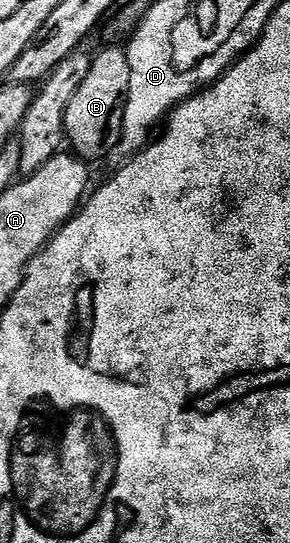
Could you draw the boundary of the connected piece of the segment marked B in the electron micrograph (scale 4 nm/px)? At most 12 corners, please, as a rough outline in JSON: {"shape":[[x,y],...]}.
{"shape":[[112,44],[70,99],[64,137],[81,160],[120,136],[130,60]]}

